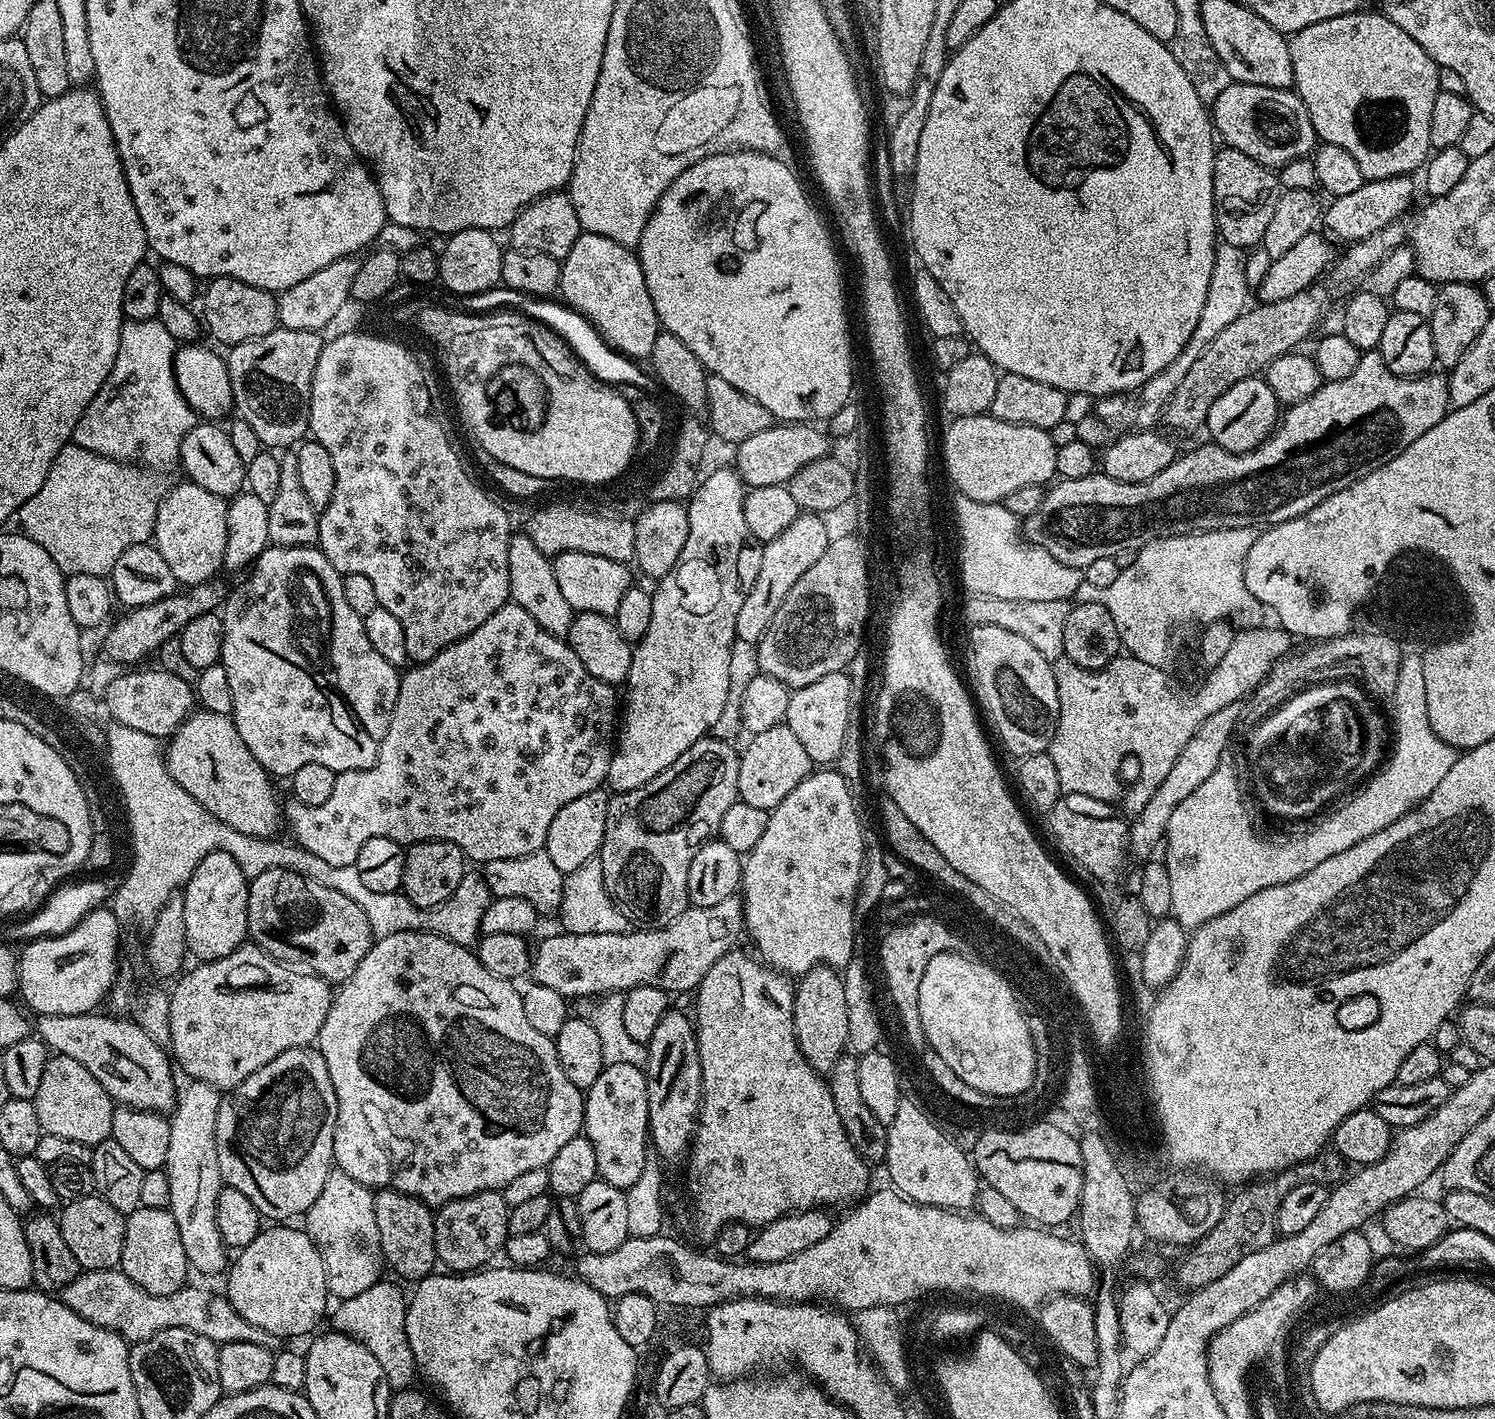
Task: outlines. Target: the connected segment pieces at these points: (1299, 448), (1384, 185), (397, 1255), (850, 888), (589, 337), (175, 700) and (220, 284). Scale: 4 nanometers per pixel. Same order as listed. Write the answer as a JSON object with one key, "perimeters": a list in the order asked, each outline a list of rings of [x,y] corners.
{"perimeters":[[[[1373,350],[1363,353],[1358,366],[1354,370],[1354,374],[1341,378],[1338,382],[1321,383],[1320,389],[1314,394],[1310,394],[1310,398],[1291,405],[1281,415],[1272,435],[1268,439],[1263,440],[1254,451],[1231,452],[1217,444],[1205,442],[1201,448],[1196,448],[1193,452],[1186,453],[1185,456],[1183,453],[1174,463],[1166,466],[1166,470],[1162,470],[1162,474],[1150,478],[1145,484],[1118,482],[1114,478],[1103,474],[1093,474],[1086,478],[1074,478],[1073,480],[1060,480],[1053,483],[1045,491],[1042,506],[1038,506],[1038,510],[1034,514],[1027,516],[1023,521],[1023,538],[1029,544],[1037,544],[1043,550],[1049,551],[1058,562],[1084,570],[1092,562],[1097,562],[1100,558],[1116,558],[1120,556],[1119,552],[1124,551],[1128,551],[1128,554],[1135,553],[1137,550],[1145,548],[1149,542],[1158,536],[1186,536],[1201,532],[1213,532],[1219,528],[1252,528],[1257,526],[1256,524],[1260,524],[1259,526],[1281,524],[1290,518],[1301,516],[1302,513],[1308,512],[1318,502],[1330,498],[1330,494],[1338,494],[1338,490],[1346,490],[1354,482],[1358,482],[1358,478],[1378,470],[1378,466],[1382,466],[1386,462],[1390,462],[1390,458],[1402,454],[1402,450],[1406,450],[1406,446],[1410,446],[1410,442],[1415,442],[1417,438],[1422,438],[1422,434],[1426,434],[1426,430],[1430,430],[1430,426],[1438,426],[1438,422],[1442,422],[1444,415],[1450,411],[1450,405],[1448,403],[1447,375],[1436,375],[1425,374],[1415,378],[1405,378],[1394,374],[1388,369],[1386,362],[1382,362],[1379,351]]],[[[1411,175],[1382,178],[1381,180],[1365,180],[1358,190],[1351,194],[1342,194],[1331,201],[1332,205],[1322,212],[1323,227],[1328,227],[1327,235],[1333,241],[1344,240],[1345,245],[1355,244],[1357,240],[1370,238],[1370,234],[1380,232],[1386,226],[1397,223],[1400,215],[1412,204],[1418,192],[1418,184],[1412,181]]],[[[382,1188],[375,1193],[374,1210],[377,1214],[378,1238],[383,1263],[393,1268],[404,1280],[419,1282],[425,1276],[433,1275],[437,1267],[436,1247],[434,1246],[433,1209],[418,1198],[396,1192],[392,1188]]],[[[816,770],[813,771],[805,780],[798,782],[778,806],[771,809],[766,822],[766,834],[762,834],[758,846],[750,850],[742,860],[742,899],[744,901],[744,927],[746,936],[752,939],[752,944],[756,947],[755,955],[769,968],[775,968],[777,972],[787,974],[792,978],[799,978],[805,972],[810,971],[814,966],[826,964],[829,968],[837,970],[849,965],[854,955],[856,947],[856,928],[858,923],[855,904],[856,896],[859,894],[860,876],[863,874],[864,848],[864,824],[860,821],[860,812],[856,809],[856,797],[853,788],[848,784],[846,778],[837,770]]],[[[532,298],[527,301],[526,314],[531,320],[539,320],[548,328],[554,329],[564,341],[572,347],[573,352],[579,356],[581,362],[588,367],[600,380],[605,380],[607,384],[613,386],[625,386],[629,384],[632,388],[641,388],[641,393],[652,394],[658,388],[657,381],[647,377],[638,370],[635,359],[629,358],[622,352],[617,352],[612,345],[607,344],[599,332],[580,315],[579,312],[565,306],[563,303],[548,304],[547,299]]],[[[159,666],[151,667],[144,668],[141,672],[124,670],[117,674],[114,682],[110,682],[110,686],[105,688],[102,693],[102,704],[106,712],[113,716],[111,719],[115,723],[126,726],[130,730],[142,730],[142,734],[150,734],[157,738],[168,738],[193,711],[194,688],[193,685],[182,682],[182,678],[174,678],[174,674],[162,671]]],[[[217,276],[207,281],[208,289],[204,292],[204,312],[202,324],[218,343],[223,346],[250,342],[270,334],[280,323],[276,296],[258,286],[238,282],[238,278]]]]}

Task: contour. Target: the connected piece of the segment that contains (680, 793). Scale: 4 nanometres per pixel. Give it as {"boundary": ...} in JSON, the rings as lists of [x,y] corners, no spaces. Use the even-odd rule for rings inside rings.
{"boundary":[[[712,739],[694,742],[694,746],[690,746],[678,762],[670,762],[658,778],[650,778],[650,782],[646,782],[646,786],[638,786],[638,790],[617,792],[608,801],[606,834],[602,838],[598,859],[606,890],[633,925],[660,928],[663,924],[674,922],[678,914],[689,908],[686,878],[690,862],[694,862],[694,854],[698,854],[703,844],[719,833],[726,810],[737,803],[740,794],[737,749],[732,749],[724,740]]]}

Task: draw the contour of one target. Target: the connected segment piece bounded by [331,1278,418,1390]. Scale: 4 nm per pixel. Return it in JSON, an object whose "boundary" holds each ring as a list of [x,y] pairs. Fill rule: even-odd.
{"boundary":[[[384,1278],[364,1290],[364,1292],[354,1296],[354,1298],[339,1301],[338,1308],[336,1310],[334,1308],[332,1312],[334,1316],[331,1327],[337,1332],[344,1332],[362,1341],[370,1352],[374,1354],[374,1358],[378,1361],[378,1366],[382,1367],[389,1389],[392,1390],[403,1390],[411,1387],[414,1382],[412,1381],[414,1376],[418,1374],[416,1359],[414,1354],[412,1354],[412,1348],[410,1348],[405,1328],[407,1303],[405,1293],[403,1296],[401,1290],[394,1283],[388,1282]]]}

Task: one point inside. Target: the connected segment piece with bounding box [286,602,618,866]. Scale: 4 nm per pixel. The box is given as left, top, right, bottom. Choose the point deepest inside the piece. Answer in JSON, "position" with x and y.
{"position":[490,738]}

